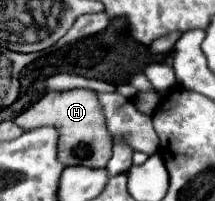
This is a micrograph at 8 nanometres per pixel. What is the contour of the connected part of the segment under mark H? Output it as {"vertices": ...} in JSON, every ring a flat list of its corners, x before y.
{"vertices":[[70,89,70,91,48,91,38,103,30,109,22,111,16,119,24,131,52,125,60,131,58,139,58,153,64,165,86,165,86,167,104,167,112,157,112,143,114,137,106,129,106,119,102,105,98,101,98,93,90,89]]}

